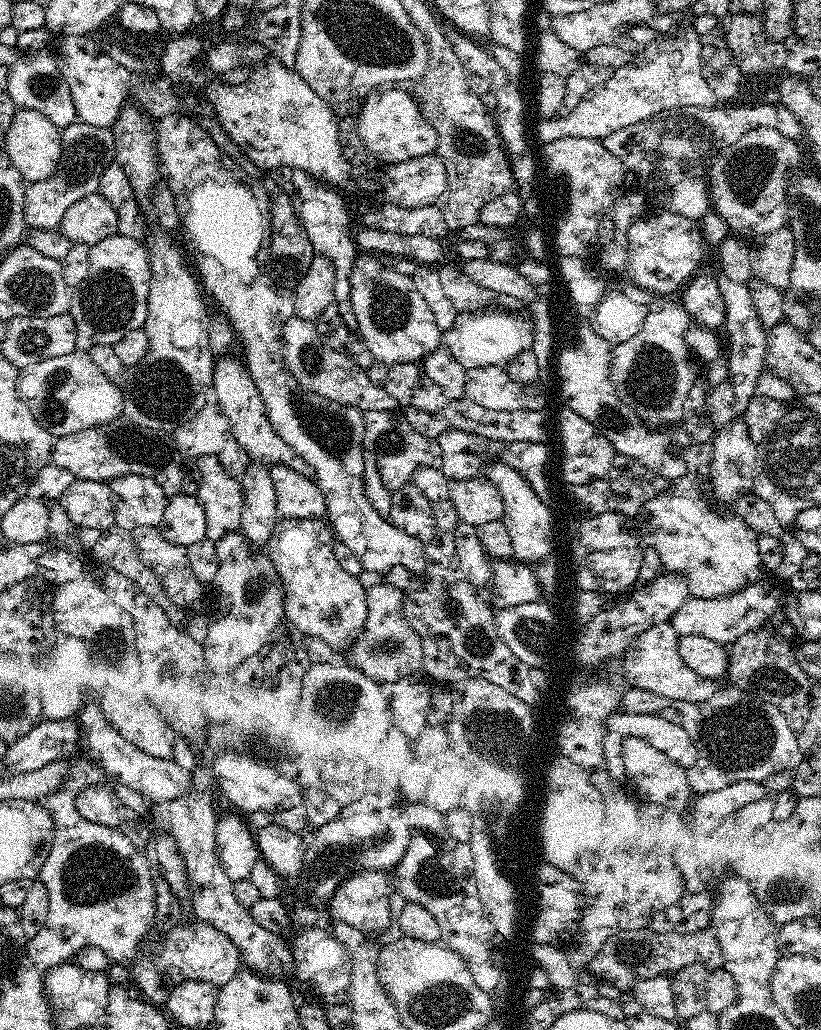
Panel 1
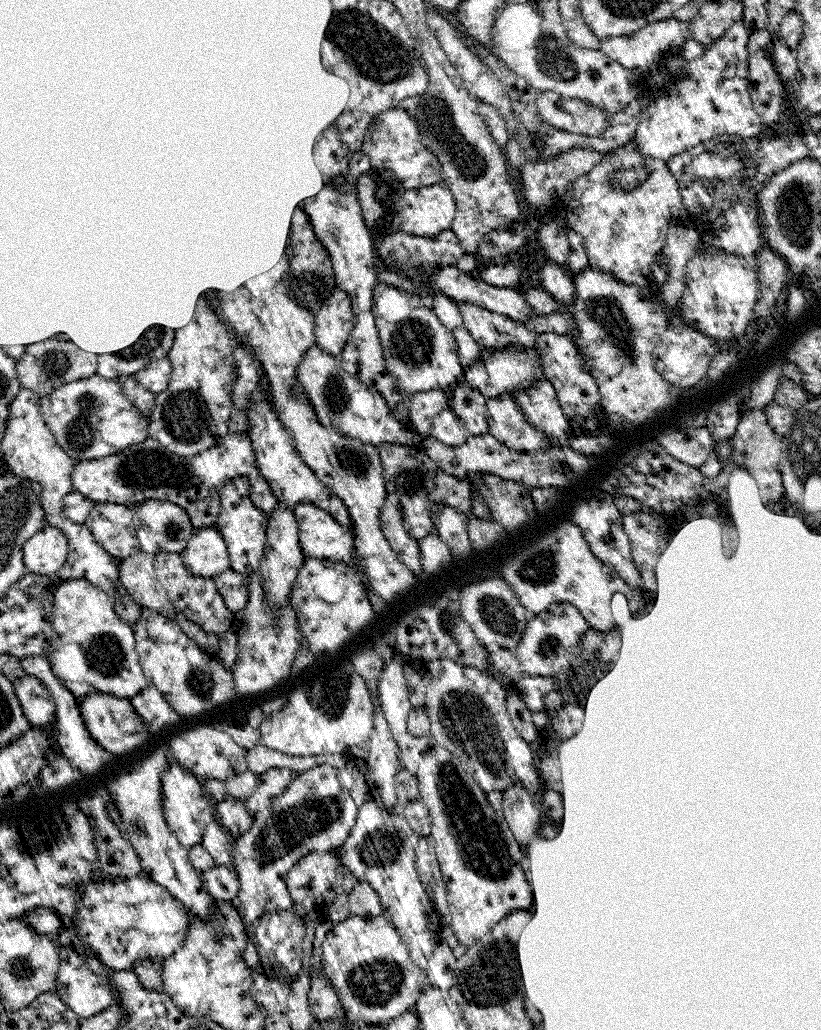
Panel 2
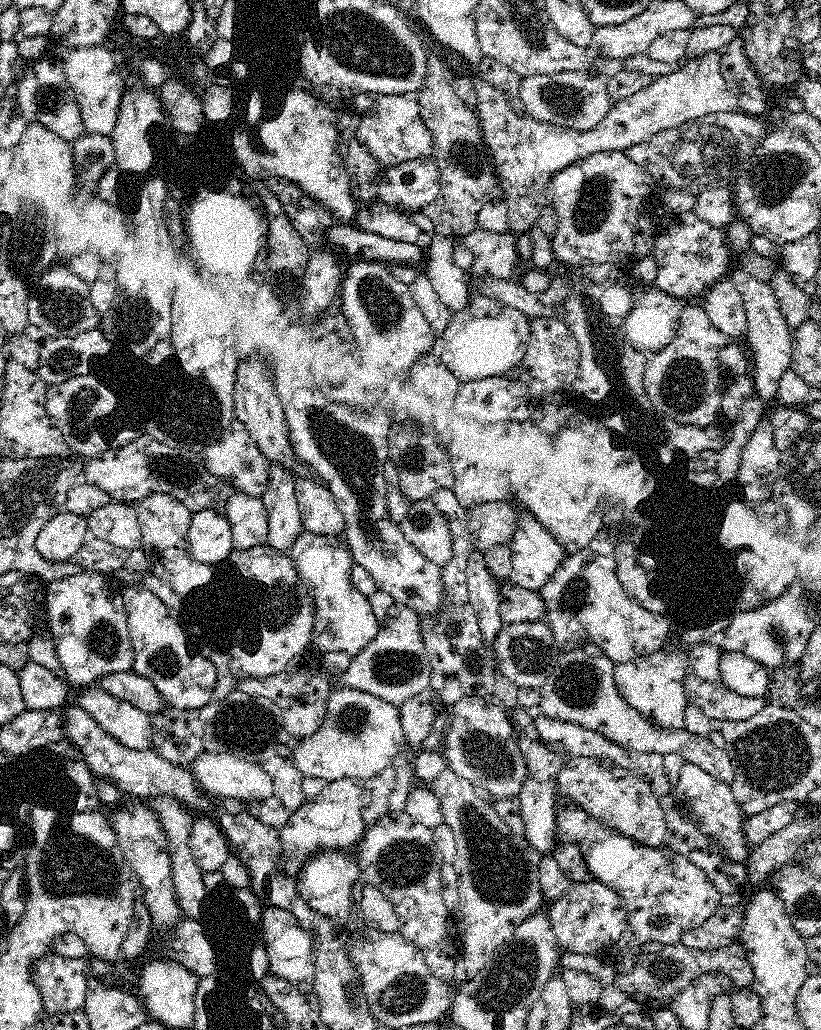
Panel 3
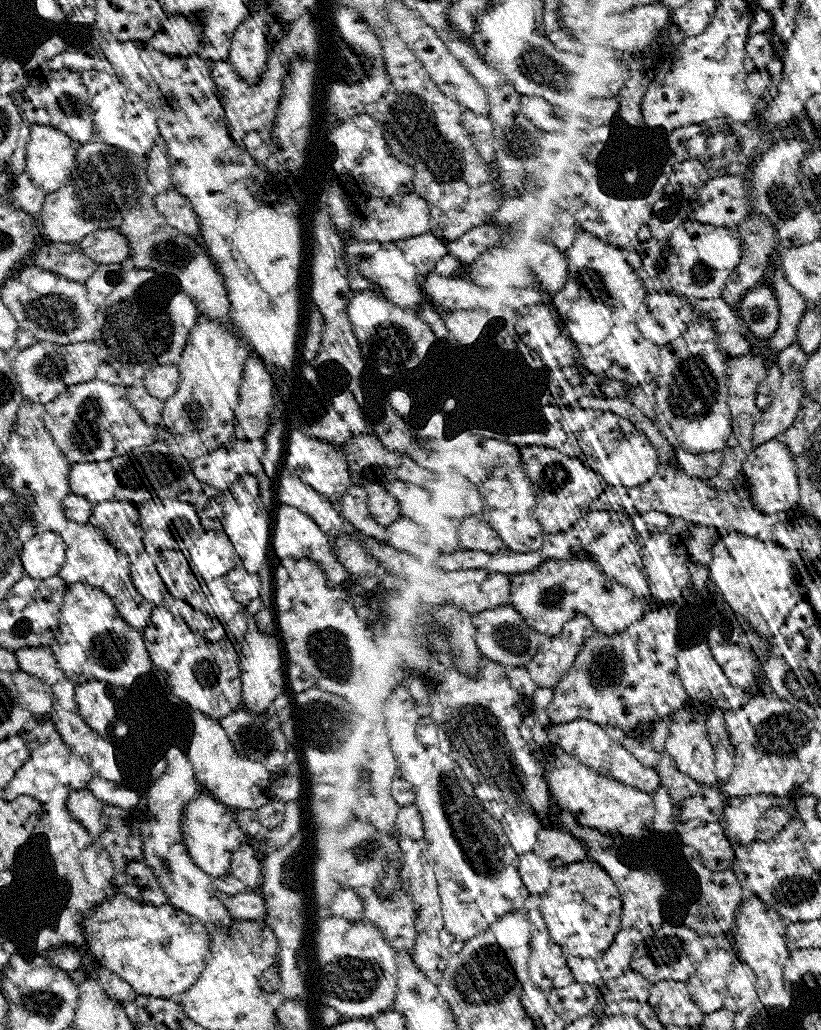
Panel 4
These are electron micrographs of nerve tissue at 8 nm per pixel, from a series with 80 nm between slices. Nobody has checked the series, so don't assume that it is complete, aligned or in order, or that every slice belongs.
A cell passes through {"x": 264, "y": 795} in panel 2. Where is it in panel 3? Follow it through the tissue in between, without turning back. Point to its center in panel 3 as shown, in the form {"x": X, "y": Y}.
{"x": 251, "y": 728}

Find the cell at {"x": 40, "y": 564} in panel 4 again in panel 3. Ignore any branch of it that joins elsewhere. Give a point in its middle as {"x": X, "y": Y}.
{"x": 57, "y": 540}

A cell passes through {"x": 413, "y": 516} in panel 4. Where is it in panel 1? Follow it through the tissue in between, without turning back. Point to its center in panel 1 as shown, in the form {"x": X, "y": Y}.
{"x": 458, "y": 625}

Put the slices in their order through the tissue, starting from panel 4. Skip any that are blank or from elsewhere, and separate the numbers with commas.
4, 2, 1, 3

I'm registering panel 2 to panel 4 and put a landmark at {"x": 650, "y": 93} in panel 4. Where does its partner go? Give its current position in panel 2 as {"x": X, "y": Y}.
{"x": 660, "y": 113}

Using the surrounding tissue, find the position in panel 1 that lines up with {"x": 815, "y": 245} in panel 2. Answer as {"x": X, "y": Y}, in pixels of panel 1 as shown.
{"x": 765, "y": 208}

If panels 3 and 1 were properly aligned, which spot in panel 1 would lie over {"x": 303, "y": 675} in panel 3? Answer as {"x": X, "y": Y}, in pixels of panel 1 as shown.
{"x": 281, "y": 656}

